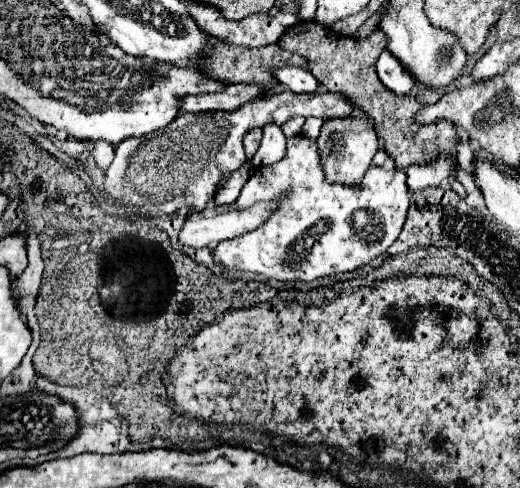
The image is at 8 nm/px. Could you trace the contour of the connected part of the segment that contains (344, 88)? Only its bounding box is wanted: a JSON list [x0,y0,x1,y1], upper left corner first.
[278,22,458,170]

